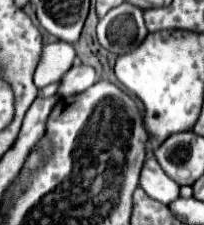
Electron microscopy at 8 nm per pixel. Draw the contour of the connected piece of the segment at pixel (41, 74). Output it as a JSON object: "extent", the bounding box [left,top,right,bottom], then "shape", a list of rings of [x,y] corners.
{"extent":[33,42,75,90],"shape":[[[53,42],[45,44],[33,82],[41,90],[49,84],[55,84],[63,78],[63,74],[73,66],[75,60],[75,48],[67,42]]]}

